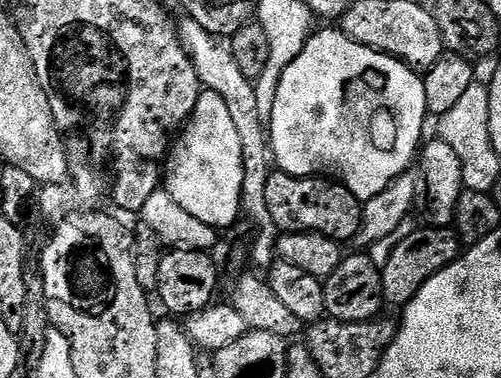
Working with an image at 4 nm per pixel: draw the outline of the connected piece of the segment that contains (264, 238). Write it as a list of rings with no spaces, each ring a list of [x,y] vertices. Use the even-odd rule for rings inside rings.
[[[183,17],[177,23],[177,34],[185,53],[193,61],[193,69],[197,73],[200,84],[206,90],[217,93],[229,108],[233,117],[233,125],[241,136],[243,150],[243,192],[239,198],[241,215],[244,220],[255,226],[255,236],[249,244],[249,259],[252,264],[270,268],[277,258],[277,228],[273,217],[269,213],[269,201],[265,201],[265,185],[269,181],[273,170],[273,159],[269,154],[269,135],[265,130],[264,116],[257,109],[257,93],[252,79],[241,73],[241,65],[237,65],[237,57],[233,57],[230,42],[220,39],[219,36],[201,29],[197,21]]]

